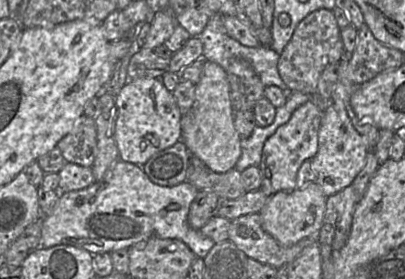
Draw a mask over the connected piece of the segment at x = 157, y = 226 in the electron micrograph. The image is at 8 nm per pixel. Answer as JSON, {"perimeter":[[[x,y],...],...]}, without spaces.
{"perimeter":[[[118,159],[103,180],[95,181],[81,190],[60,193],[52,213],[42,216],[43,226],[39,248],[65,244],[85,249],[94,255],[128,249],[150,237],[159,237],[179,239],[192,250],[197,258],[204,258],[216,243],[188,224],[187,217],[190,205],[197,196],[197,188],[187,181],[174,187],[157,185],[149,179],[142,167]]]}

